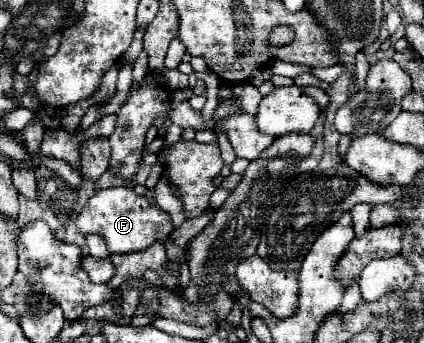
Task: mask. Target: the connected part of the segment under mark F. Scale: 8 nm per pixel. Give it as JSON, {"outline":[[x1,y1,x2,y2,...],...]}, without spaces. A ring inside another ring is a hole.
{"outline":[[106,188,94,194,84,210,76,216,76,226,84,234,98,234,106,240,110,254,124,254,148,248,156,240,166,240,166,236,172,232,172,220,170,214,160,210,154,204,146,202,146,196,138,196,132,188]]}

